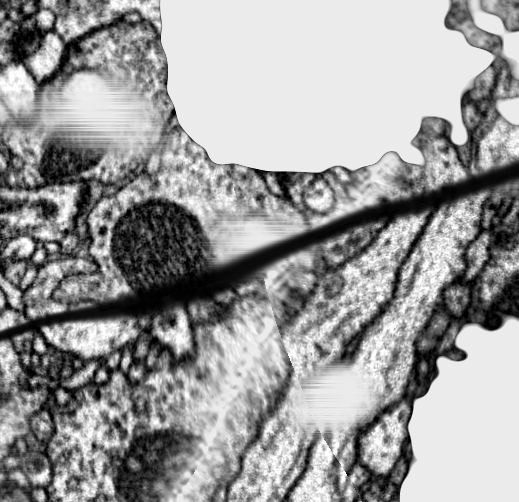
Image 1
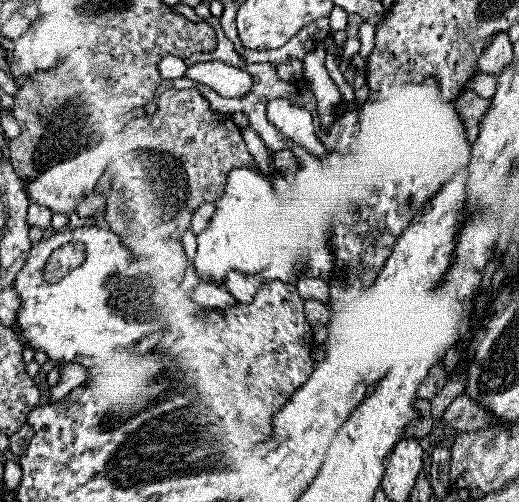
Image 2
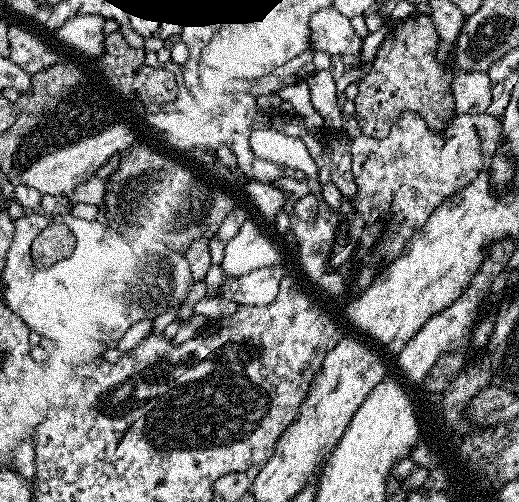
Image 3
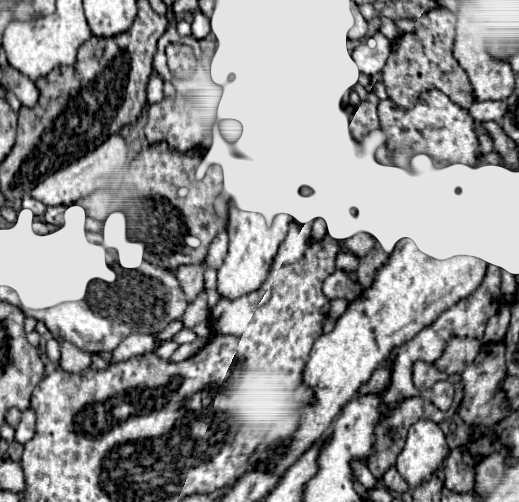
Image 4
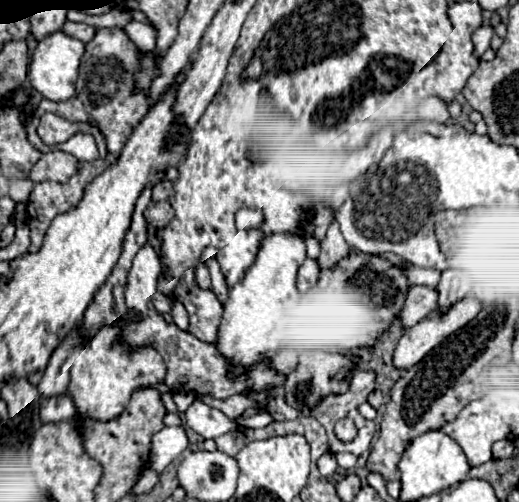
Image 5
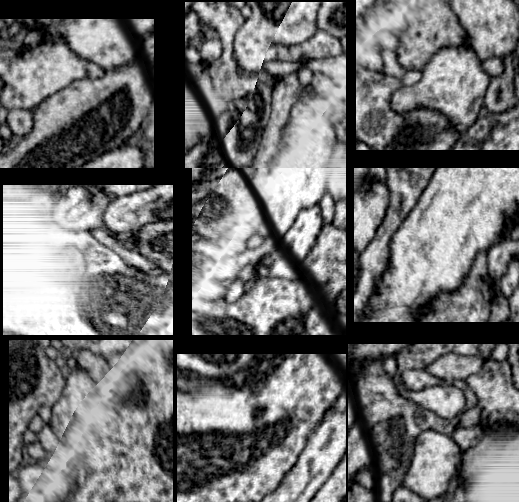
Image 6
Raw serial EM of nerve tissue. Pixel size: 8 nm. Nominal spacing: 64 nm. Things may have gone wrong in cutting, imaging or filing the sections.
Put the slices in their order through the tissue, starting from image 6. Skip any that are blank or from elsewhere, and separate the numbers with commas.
6, 5, 4, 3, 2, 1

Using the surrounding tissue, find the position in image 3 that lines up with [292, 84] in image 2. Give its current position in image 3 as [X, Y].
[275, 115]

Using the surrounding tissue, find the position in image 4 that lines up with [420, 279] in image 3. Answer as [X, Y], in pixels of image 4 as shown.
[428, 264]

